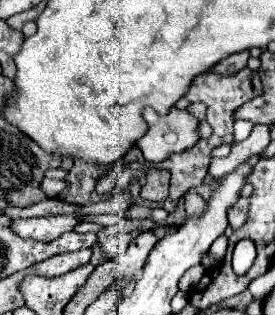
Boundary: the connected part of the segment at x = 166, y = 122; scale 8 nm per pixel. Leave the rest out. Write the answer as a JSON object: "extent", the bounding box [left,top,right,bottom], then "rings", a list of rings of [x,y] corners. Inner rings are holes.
{"extent":[136,107,199,163],"rings":[[[145,107],[143,119],[149,129],[136,145],[151,163],[163,161],[171,153],[185,151],[199,139],[195,135],[197,119],[193,119],[193,115],[189,115],[187,111],[173,107],[167,115],[157,115],[157,111]]]}

